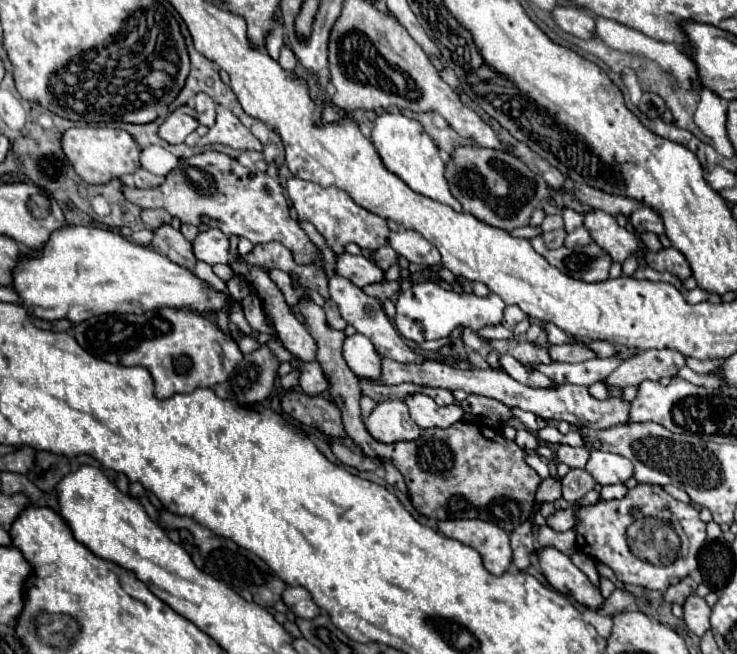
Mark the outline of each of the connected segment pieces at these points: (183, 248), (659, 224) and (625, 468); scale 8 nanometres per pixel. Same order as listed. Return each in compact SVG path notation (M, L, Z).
M169 224L153 230L153 248L183 268L195 268L197 260L191 252L191 242L187 242L183 234Z
M641 205L630 217L630 223L632 223L637 234L640 232L640 221L641 230L653 232L658 236L664 233L664 224L661 216L658 212L655 212L655 210L648 206Z
M591 450L591 458L589 458L585 470L601 486L627 482L633 476L633 464L625 456L619 456L613 452L603 452L603 450Z

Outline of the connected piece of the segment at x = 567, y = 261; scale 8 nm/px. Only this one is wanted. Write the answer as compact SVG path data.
M541 236L531 238L531 244L539 248L539 254L543 254L551 266L559 268L571 278L583 282L603 282L609 278L609 254L605 254L605 250L601 250L597 244L575 248L561 246L557 250L551 250L545 246Z

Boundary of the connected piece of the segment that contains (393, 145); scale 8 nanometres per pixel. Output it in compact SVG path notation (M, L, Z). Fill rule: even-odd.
M401 112L379 114L373 120L373 126L371 126L371 142L377 148L383 164L393 174L397 174L411 190L415 190L415 192L419 192L419 194L423 194L423 196L427 196L431 200L449 204L457 212L461 210L461 204L449 194L449 188L445 186L443 160L439 158L437 146L435 146L431 136L423 130L423 126L417 120L407 118Z

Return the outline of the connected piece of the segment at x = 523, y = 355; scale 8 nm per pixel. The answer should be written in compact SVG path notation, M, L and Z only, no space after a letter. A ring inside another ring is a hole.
M489 340L489 348L497 350L499 354L513 354L517 360L525 362L525 366L533 368L535 362L545 362L549 364L549 342L545 344L529 344L529 342L519 342L519 340Z

